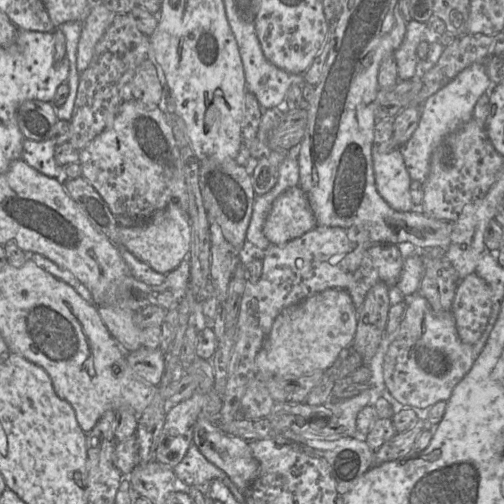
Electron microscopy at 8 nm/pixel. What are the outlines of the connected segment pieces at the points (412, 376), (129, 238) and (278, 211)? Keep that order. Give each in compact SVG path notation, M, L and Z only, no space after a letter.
M420 293L404 302L404 317L383 358L384 385L404 406L427 410L439 401L447 402L455 386L470 371L475 362L473 345L460 339L452 311L433 311Z
M170 203L154 213L148 220L131 227L119 227L119 237L123 246L140 261L154 271L167 275L187 259L191 244L191 227L188 212L177 203Z
M295 186L273 202L263 233L271 244L283 245L317 226L308 198L301 187Z

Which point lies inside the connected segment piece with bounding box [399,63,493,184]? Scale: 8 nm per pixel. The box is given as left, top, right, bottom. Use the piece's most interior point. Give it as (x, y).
(444, 112)

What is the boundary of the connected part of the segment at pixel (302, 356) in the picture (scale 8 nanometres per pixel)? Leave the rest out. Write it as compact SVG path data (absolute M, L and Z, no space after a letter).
M329 288L283 309L256 356L260 378L301 377L325 371L342 349L351 346L357 328L357 310L348 292Z

